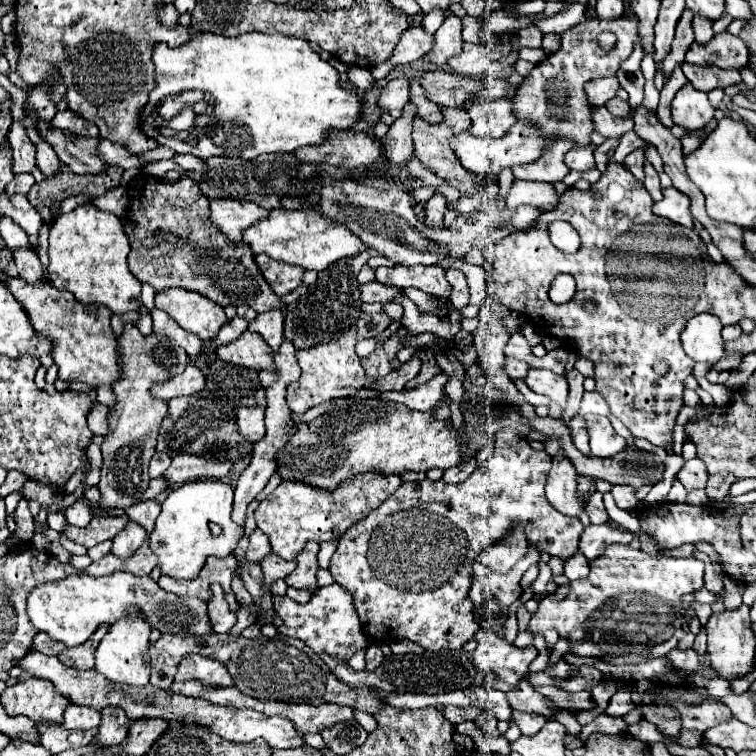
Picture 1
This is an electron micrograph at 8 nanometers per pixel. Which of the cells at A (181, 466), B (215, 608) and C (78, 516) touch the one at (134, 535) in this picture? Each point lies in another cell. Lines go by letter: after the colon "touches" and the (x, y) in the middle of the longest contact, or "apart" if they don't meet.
A: apart
B: apart
C: apart

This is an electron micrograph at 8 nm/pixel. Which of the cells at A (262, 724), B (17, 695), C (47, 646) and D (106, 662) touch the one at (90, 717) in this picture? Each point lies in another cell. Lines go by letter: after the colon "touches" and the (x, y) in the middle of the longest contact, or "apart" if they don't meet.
A: touches (86, 705)
B: touches (63, 714)
C: apart
D: apart

